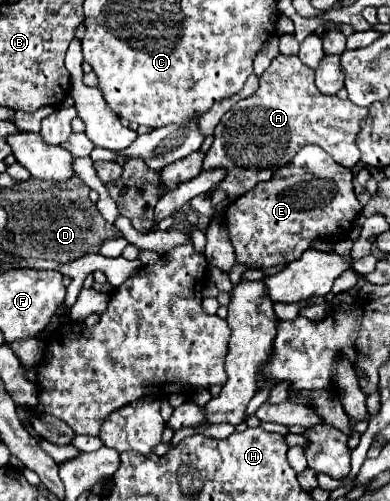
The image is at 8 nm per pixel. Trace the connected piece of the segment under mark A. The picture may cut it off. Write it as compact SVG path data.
M280 54L260 76L260 88L250 98L236 102L222 116L214 132L214 142L204 156L202 170L224 168L226 178L218 184L218 190L224 190L226 200L234 202L258 182L270 180L276 168L290 162L290 158L308 144L320 146L338 164L352 168L360 162L356 134L366 114L368 108L322 94L314 84L314 70L302 66L298 56Z

